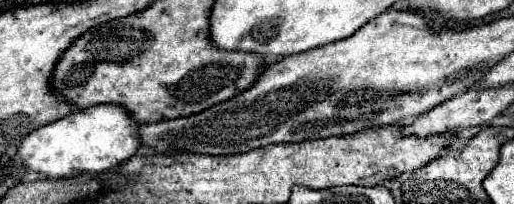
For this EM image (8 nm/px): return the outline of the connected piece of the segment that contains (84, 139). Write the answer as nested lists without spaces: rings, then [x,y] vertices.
[[[99,104],[75,110],[69,116],[31,132],[19,146],[21,164],[51,178],[73,178],[85,172],[105,172],[129,160],[139,148],[139,124],[125,114],[125,108]]]

